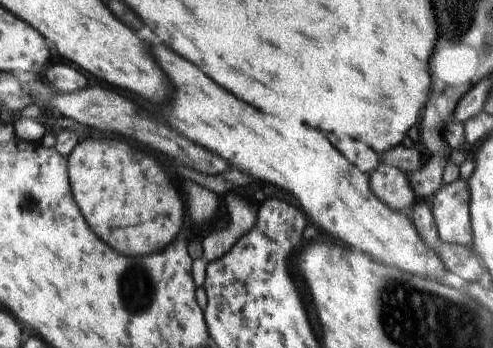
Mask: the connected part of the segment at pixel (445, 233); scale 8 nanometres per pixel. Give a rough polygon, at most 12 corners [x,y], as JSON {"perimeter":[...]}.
{"perimeter":[[445,183],[431,202],[442,242],[472,241],[469,184]]}

